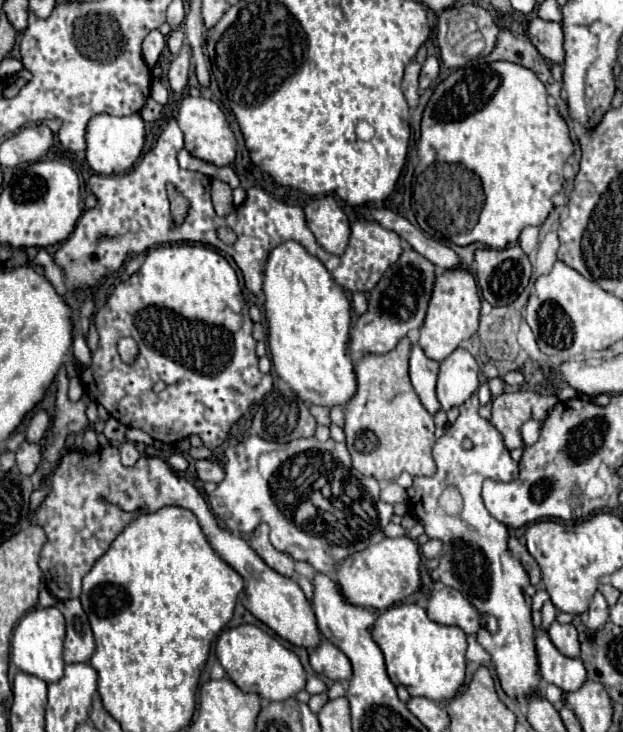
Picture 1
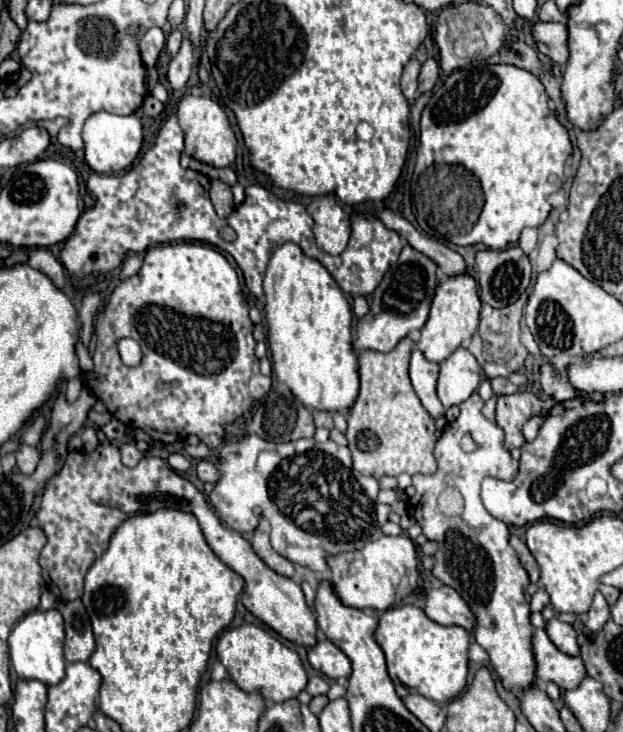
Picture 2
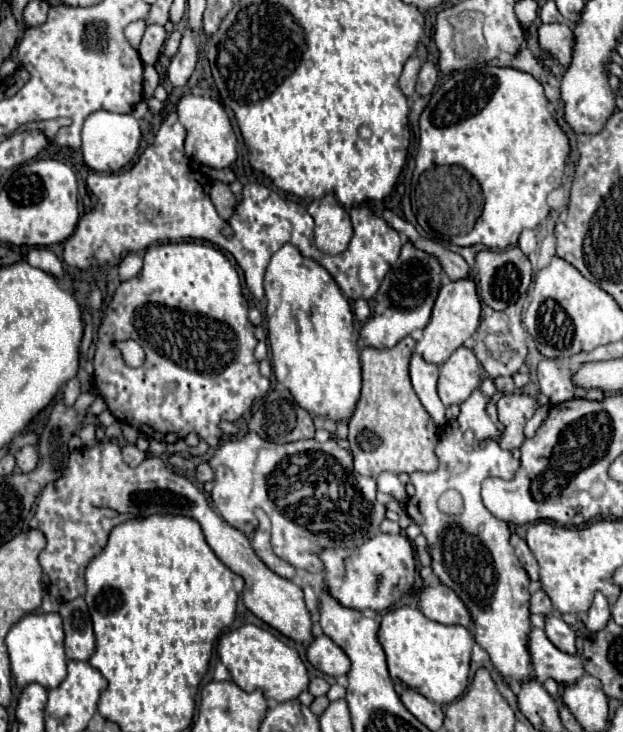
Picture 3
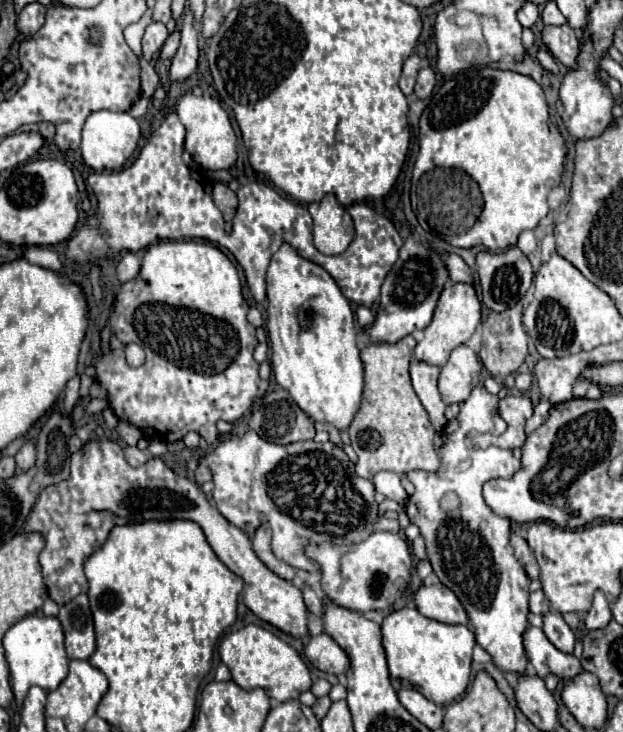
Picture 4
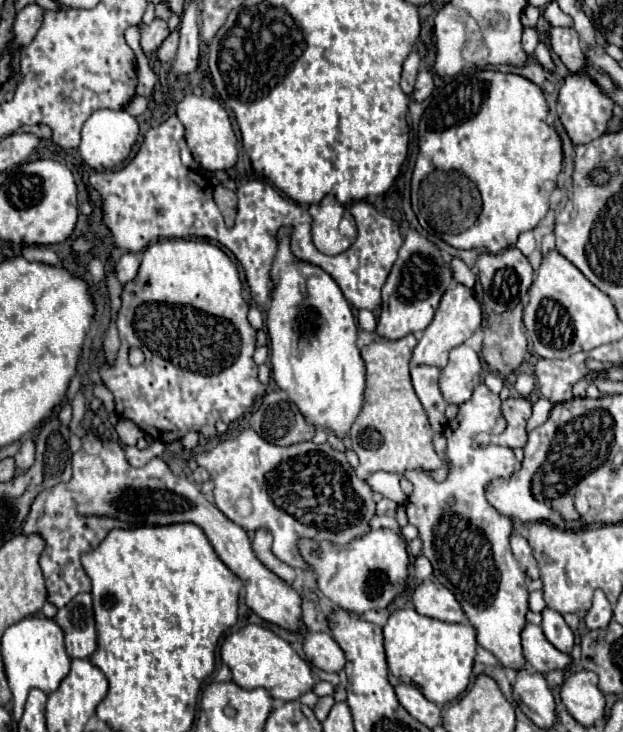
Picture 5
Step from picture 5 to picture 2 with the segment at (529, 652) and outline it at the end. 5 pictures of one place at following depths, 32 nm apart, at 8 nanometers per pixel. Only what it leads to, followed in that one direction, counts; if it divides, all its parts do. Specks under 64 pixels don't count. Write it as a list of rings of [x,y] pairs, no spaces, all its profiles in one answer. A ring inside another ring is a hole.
[[[536,628],[532,634],[532,654],[536,662],[536,678],[538,682],[556,682],[562,690],[576,688],[580,680],[586,676],[584,664],[580,656],[568,656],[560,652],[542,628]]]

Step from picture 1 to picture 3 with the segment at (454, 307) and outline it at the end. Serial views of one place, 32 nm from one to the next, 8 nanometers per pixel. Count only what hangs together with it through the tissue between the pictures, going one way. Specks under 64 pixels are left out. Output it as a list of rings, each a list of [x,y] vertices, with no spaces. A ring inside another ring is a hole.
[[[458,280],[458,282],[446,282],[444,288],[440,288],[440,294],[436,298],[430,324],[424,328],[424,338],[416,344],[416,354],[420,354],[430,364],[444,364],[448,356],[462,346],[478,328],[480,324],[480,300],[476,296],[476,286],[472,280]]]

